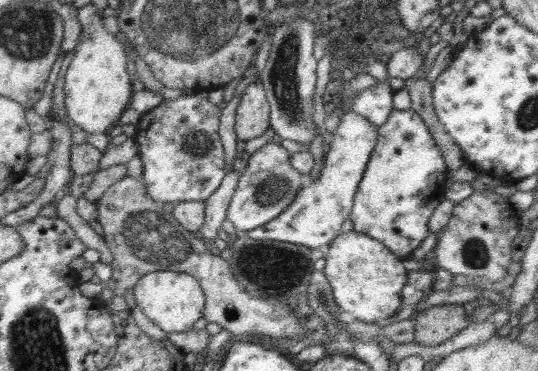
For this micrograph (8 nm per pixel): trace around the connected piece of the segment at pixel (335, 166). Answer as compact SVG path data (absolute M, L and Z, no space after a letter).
M351 109L340 116L340 124L333 131L336 139L330 143L330 150L324 156L324 166L319 173L316 183L306 176L306 184L299 189L295 201L283 213L263 227L246 231L251 239L271 239L271 241L285 241L297 243L311 249L317 254L321 245L329 244L335 237L341 235L341 225L349 218L353 207L355 193L362 181L363 173L377 143L378 127L374 126L359 112Z

